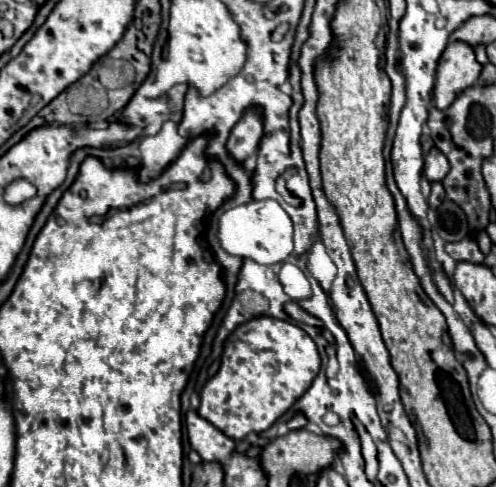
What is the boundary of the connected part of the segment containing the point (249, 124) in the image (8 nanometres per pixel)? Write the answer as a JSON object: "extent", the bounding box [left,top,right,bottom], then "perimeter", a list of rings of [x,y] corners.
{"extent":[227,107,263,163],"perimeter":[[[251,107],[233,127],[231,137],[227,141],[227,149],[237,161],[243,163],[257,149],[261,137],[263,137],[263,109]]]}

